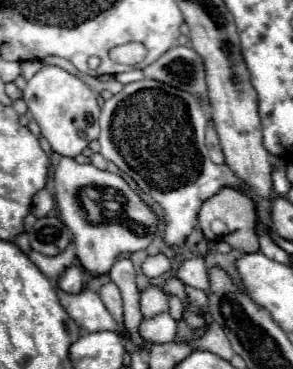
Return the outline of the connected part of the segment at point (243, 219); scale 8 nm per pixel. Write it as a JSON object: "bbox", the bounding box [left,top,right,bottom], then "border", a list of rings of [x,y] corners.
{"bbox":[198,187,258,253],"border":[[[222,187],[216,195],[204,201],[200,213],[198,213],[198,223],[208,241],[226,241],[234,249],[254,253],[258,251],[258,241],[256,241],[256,213],[252,213],[252,201],[248,201],[248,195],[242,193],[240,189],[234,187]]]}

